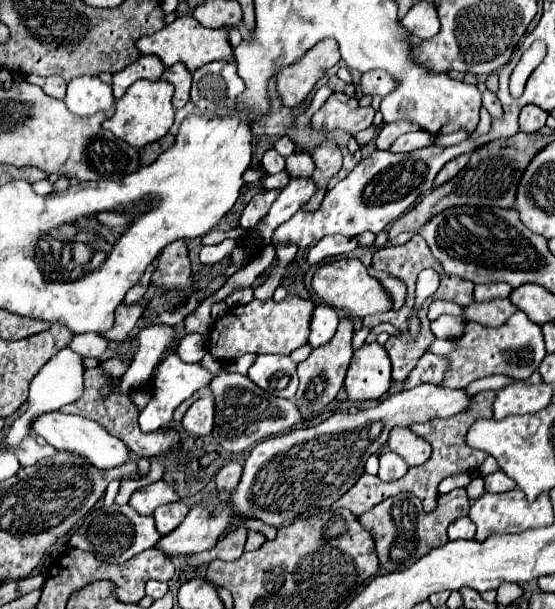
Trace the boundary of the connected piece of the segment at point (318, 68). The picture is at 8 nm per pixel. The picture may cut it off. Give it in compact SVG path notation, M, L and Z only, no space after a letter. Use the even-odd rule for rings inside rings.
M324 39L312 51L306 51L296 63L282 67L276 73L276 91L284 107L296 107L314 89L318 79L340 61L334 39Z

